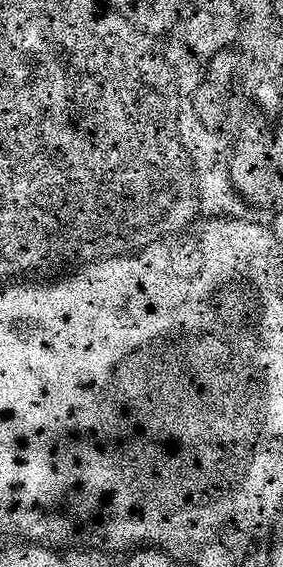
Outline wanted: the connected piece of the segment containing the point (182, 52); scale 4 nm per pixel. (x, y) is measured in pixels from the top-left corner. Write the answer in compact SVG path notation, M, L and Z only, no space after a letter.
M181 37L168 38L163 47L165 61L173 69L173 77L179 90L179 136L183 148L191 159L191 167L195 170L195 184L199 198L199 215L212 219L249 219L253 215L252 204L248 203L239 190L231 184L231 169L229 166L229 147L223 144L222 134L201 125L197 112L193 110L191 95L197 93L197 85L205 81L204 60L197 58L193 49Z

